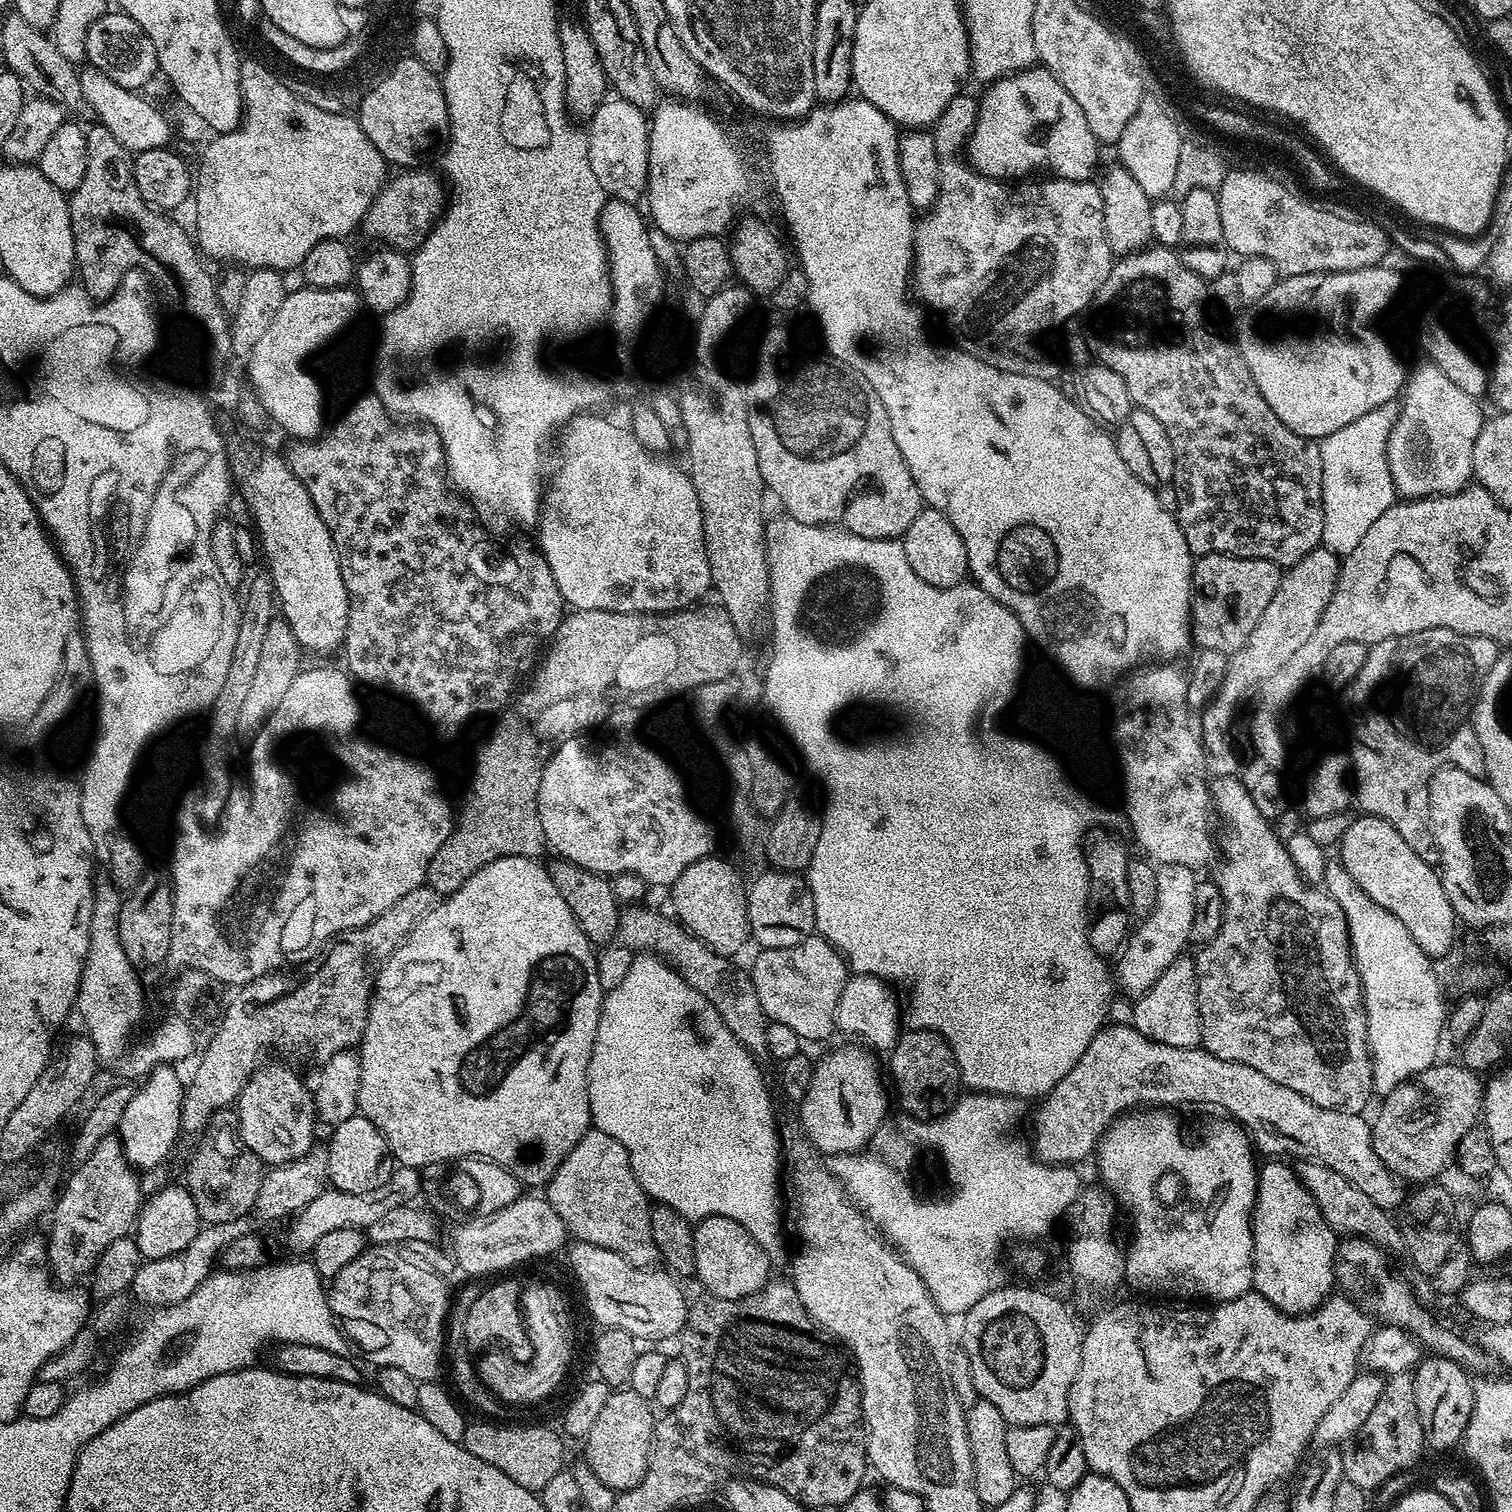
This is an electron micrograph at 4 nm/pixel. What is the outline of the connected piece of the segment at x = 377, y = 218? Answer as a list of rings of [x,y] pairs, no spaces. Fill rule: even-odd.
[[[408,170],[397,180],[389,179],[364,215],[362,232],[381,245],[411,254],[420,247],[446,211],[446,184],[428,170]]]

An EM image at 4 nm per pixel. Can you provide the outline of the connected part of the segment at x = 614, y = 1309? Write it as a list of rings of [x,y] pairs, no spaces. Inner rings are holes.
[[[583,1242],[573,1243],[573,1248],[567,1249],[568,1252],[568,1264],[572,1267],[572,1272],[576,1275],[576,1280],[580,1283],[580,1288],[584,1291],[584,1300],[588,1303],[588,1308],[592,1311],[592,1316],[594,1319],[600,1323],[600,1326],[604,1328],[621,1328],[622,1330],[626,1330],[630,1335],[643,1338],[645,1336],[646,1339],[652,1340],[655,1336],[672,1336],[675,1337],[677,1334],[684,1331],[684,1323],[686,1322],[686,1318],[688,1317],[688,1305],[689,1301],[687,1299],[684,1300],[684,1292],[679,1288],[678,1285],[675,1284],[674,1281],[671,1280],[673,1277],[669,1275],[667,1271],[659,1270],[660,1272],[656,1272],[657,1269],[655,1267],[651,1268],[639,1268],[638,1266],[634,1266],[630,1262],[626,1262],[626,1258],[622,1258],[622,1254],[614,1254],[614,1250],[606,1250],[602,1246],[594,1246],[593,1244],[585,1244]]]

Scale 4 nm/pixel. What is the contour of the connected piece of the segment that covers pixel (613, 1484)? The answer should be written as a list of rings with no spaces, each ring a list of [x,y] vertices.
[[[609,1391],[606,1406],[602,1406],[594,1427],[582,1441],[583,1459],[590,1470],[617,1493],[638,1486],[648,1469],[648,1456],[652,1453],[654,1443],[654,1419],[648,1407],[649,1401],[641,1398],[637,1392]]]

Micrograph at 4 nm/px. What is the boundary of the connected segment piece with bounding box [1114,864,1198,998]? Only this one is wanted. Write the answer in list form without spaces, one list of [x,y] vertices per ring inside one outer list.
[[[1166,864],[1156,868],[1156,876],[1157,876],[1157,892],[1154,899],[1152,899],[1150,903],[1150,907],[1147,909],[1148,917],[1145,918],[1144,921],[1141,922],[1140,925],[1135,925],[1134,931],[1129,935],[1122,951],[1119,953],[1118,959],[1114,964],[1114,980],[1117,985],[1120,984],[1124,987],[1124,992],[1128,996],[1132,996],[1131,998],[1139,998],[1143,996],[1146,990],[1150,990],[1150,986],[1154,986],[1154,982],[1158,982],[1158,978],[1162,974],[1162,970],[1166,970],[1166,966],[1170,966],[1170,962],[1174,962],[1174,958],[1178,958],[1185,951],[1184,947],[1189,947],[1190,944],[1190,930],[1194,924],[1194,890],[1196,889],[1196,885],[1198,883],[1198,876],[1195,871],[1191,868],[1187,868],[1186,866],[1178,866],[1177,864]]]

